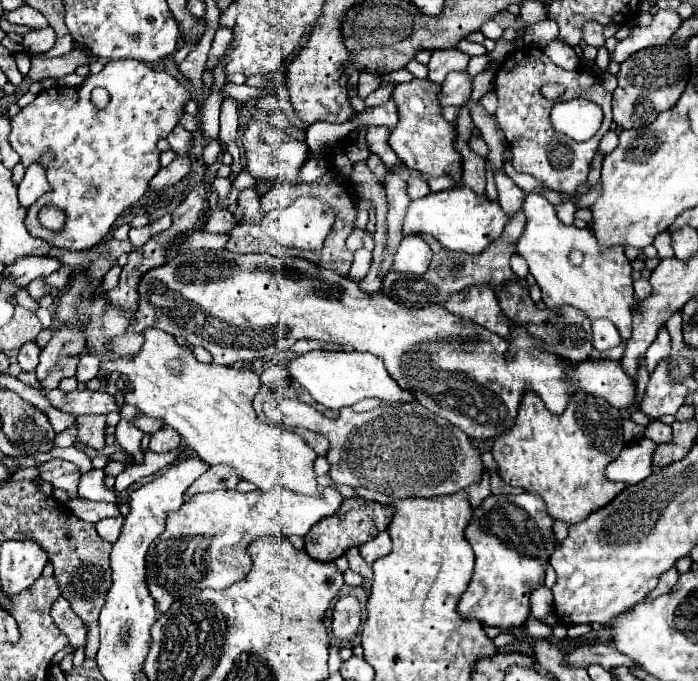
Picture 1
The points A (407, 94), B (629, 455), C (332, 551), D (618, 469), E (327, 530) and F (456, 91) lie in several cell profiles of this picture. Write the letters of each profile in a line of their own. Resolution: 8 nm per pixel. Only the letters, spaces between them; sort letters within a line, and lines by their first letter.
A
B D
C E
F

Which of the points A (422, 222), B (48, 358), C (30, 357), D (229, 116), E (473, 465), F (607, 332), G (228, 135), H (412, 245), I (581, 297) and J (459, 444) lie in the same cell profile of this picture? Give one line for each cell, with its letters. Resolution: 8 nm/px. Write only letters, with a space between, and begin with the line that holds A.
A
B
C
D G
E J
F
H
I

